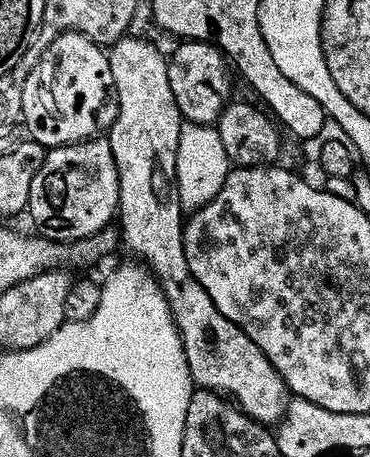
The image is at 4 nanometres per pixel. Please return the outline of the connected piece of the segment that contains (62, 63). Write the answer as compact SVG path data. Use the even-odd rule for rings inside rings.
M80 32L60 33L45 49L21 89L22 125L25 125L31 140L47 149L97 136L109 130L117 114L118 97L115 94L110 58L101 46Z

